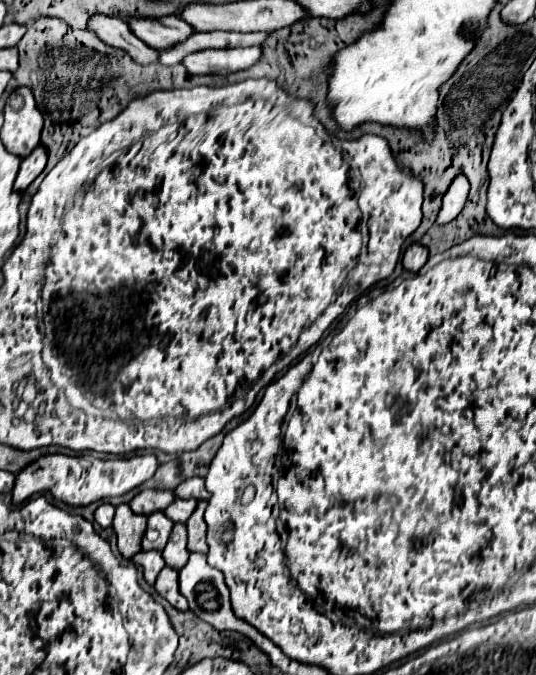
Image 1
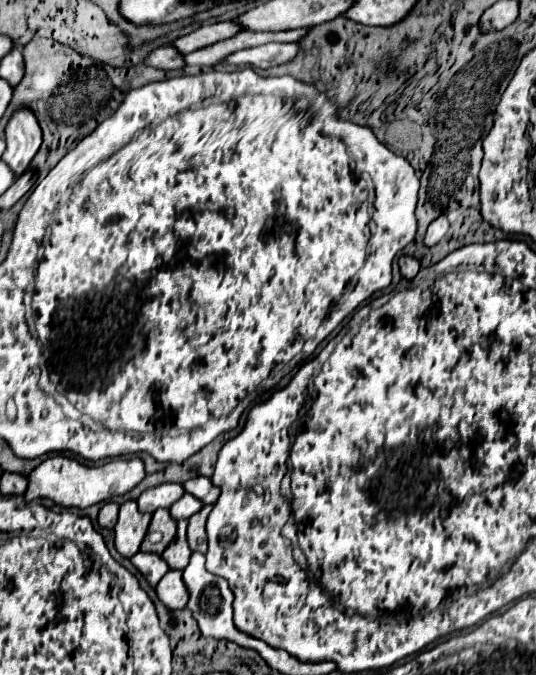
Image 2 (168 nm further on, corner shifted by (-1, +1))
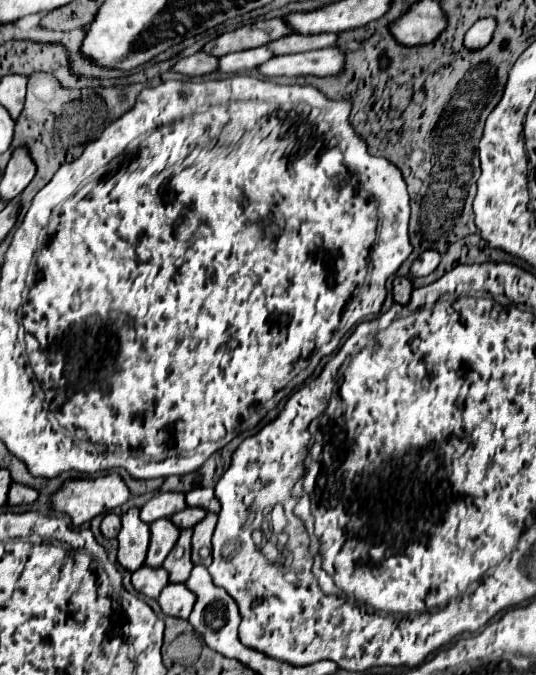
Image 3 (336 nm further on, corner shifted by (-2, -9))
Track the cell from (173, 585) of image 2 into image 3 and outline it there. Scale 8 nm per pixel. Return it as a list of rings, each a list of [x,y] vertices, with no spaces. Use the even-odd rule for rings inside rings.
[[[167,584],[157,602],[163,614],[175,618],[189,618],[195,604],[195,594],[185,584]]]

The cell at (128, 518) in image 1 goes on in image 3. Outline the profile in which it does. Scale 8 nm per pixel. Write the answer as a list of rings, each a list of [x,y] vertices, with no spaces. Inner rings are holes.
[[[131,508],[127,514],[123,514],[123,528],[117,540],[119,540],[117,552],[119,564],[129,572],[141,568],[149,546],[149,524],[145,524],[139,518],[139,508]]]

